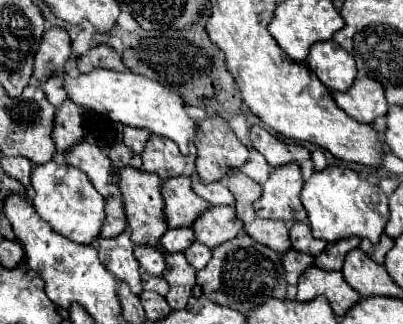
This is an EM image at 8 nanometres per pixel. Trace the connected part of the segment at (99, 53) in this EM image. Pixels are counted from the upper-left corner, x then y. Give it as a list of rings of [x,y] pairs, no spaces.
[[[97,45],[79,57],[79,71],[81,73],[89,73],[97,67],[113,69],[113,71],[127,71],[121,55],[111,45]]]

